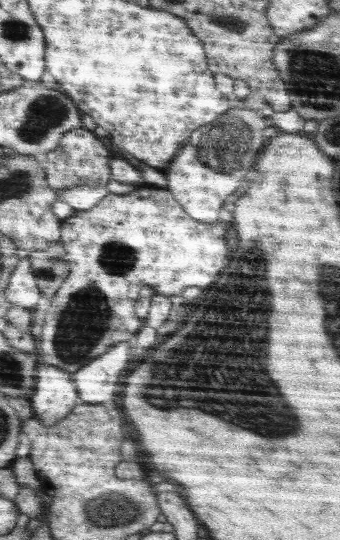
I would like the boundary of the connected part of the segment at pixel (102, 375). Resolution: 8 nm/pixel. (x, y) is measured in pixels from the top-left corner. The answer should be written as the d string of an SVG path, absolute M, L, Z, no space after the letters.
M128 342L112 346L106 354L98 356L74 374L76 390L82 402L102 404L114 398L120 374L126 370L130 360Z

